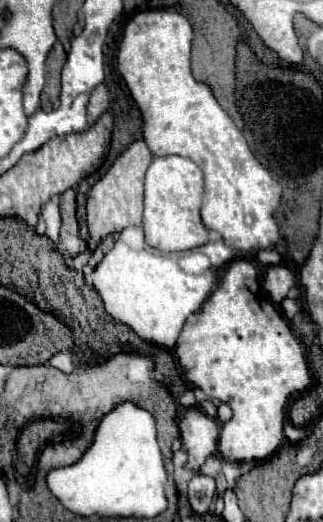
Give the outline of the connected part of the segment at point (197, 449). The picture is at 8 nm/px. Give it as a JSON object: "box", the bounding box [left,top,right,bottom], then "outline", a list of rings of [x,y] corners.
{"box":[180,408,218,470],"outline":[[[188,408],[180,420],[182,446],[188,452],[186,470],[200,470],[218,452],[218,422],[198,408]]]}

